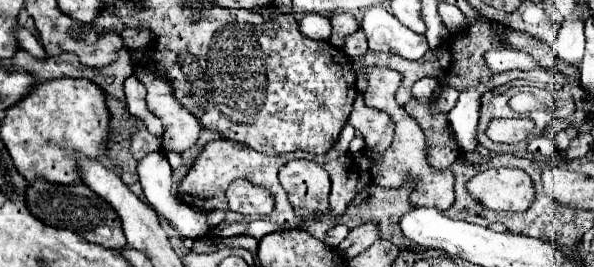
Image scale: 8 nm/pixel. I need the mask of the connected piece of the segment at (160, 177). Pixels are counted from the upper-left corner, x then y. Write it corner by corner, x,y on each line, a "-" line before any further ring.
152,152
148,154
146,158
142,158
138,162
138,176
140,176
140,184
142,184
142,190
144,190
144,196
148,200
148,204
152,206
152,210
164,218
174,232
182,234
184,238
202,238
206,232
208,232
208,226
206,226
206,212
202,210
194,210
192,206
186,206
178,196
172,196
170,188
172,188
172,170
170,170
170,164
166,160
166,156
162,152

